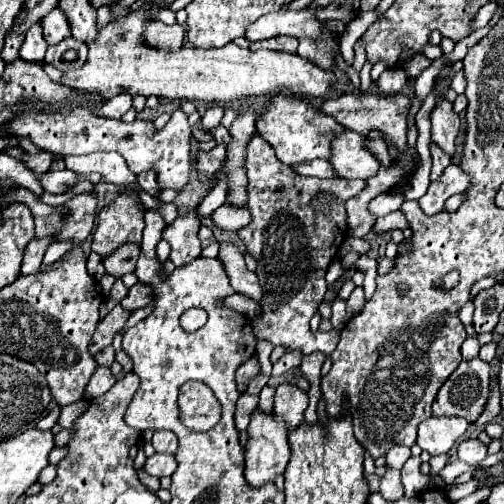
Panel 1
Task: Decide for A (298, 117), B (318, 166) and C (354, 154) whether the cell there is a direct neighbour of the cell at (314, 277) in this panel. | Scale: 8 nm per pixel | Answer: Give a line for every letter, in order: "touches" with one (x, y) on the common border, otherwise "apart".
A: touches (273, 149)
B: touches (311, 175)
C: touches (351, 178)

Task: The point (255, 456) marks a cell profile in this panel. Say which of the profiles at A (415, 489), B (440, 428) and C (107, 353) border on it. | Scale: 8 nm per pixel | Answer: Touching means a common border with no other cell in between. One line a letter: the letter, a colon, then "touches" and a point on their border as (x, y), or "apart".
A: apart
B: apart
C: apart

